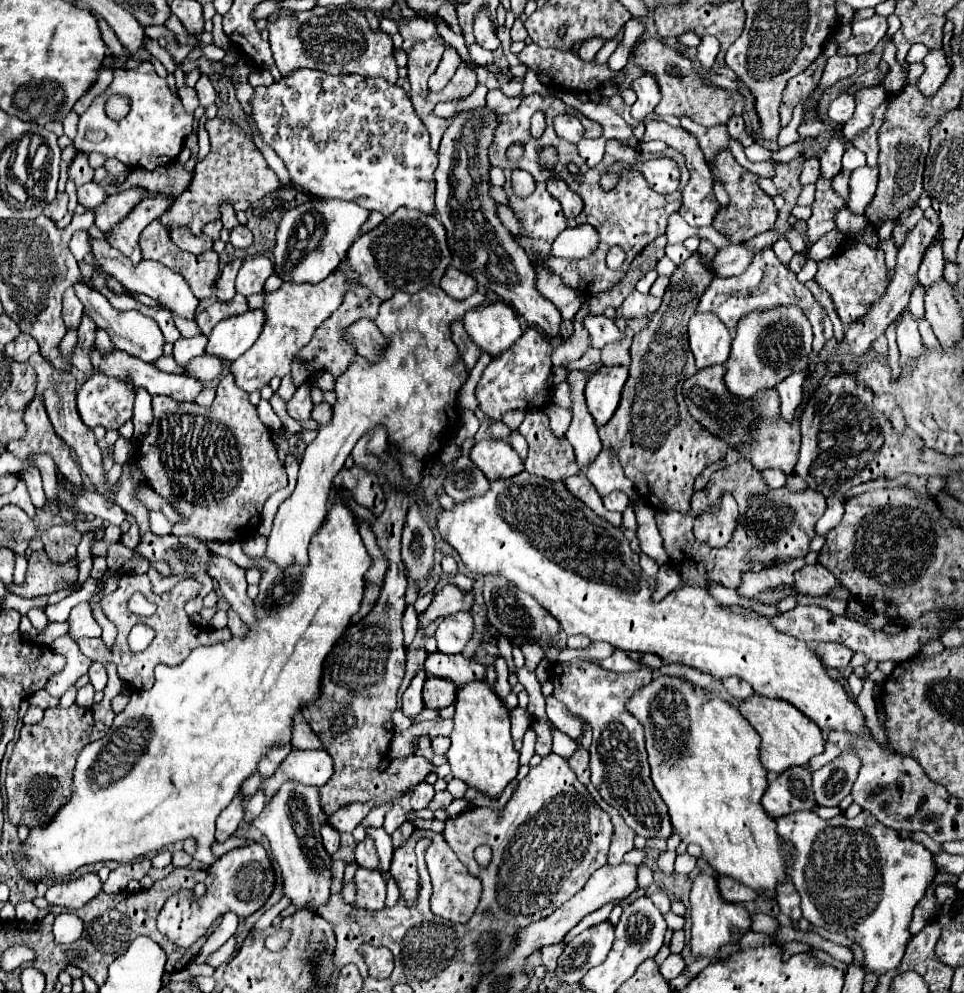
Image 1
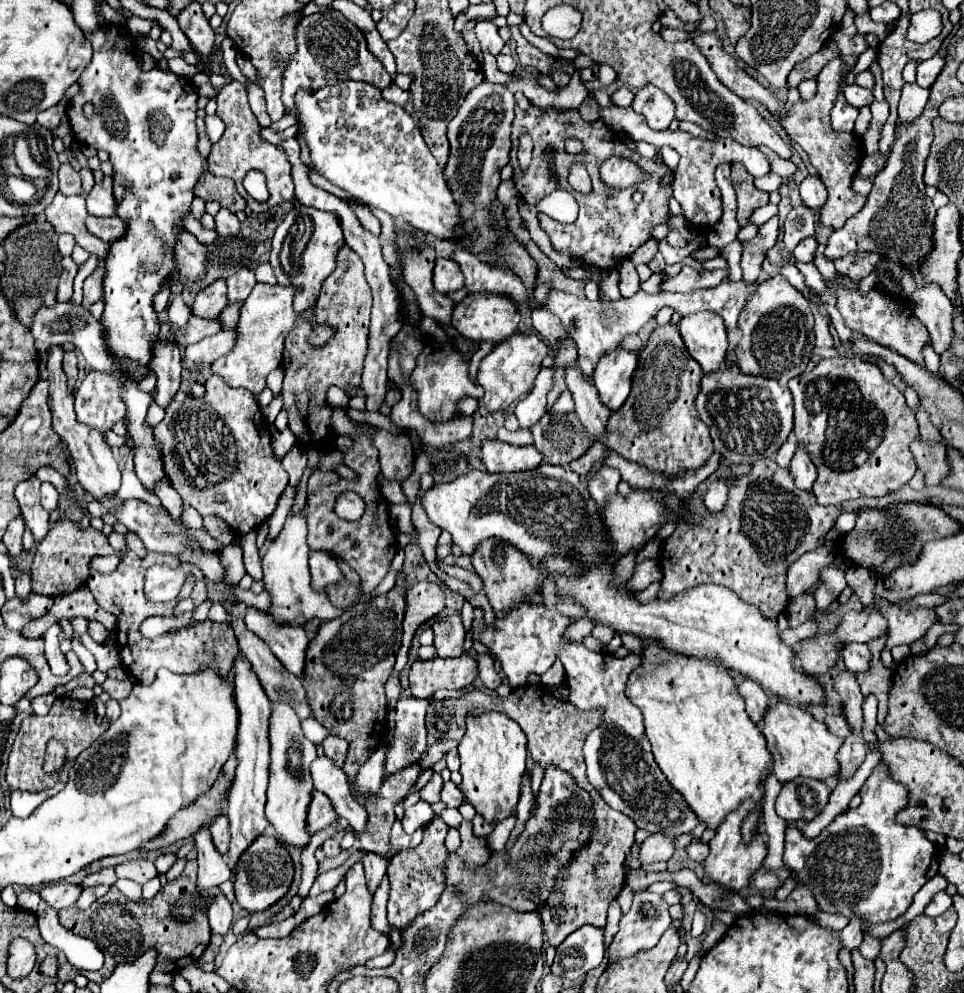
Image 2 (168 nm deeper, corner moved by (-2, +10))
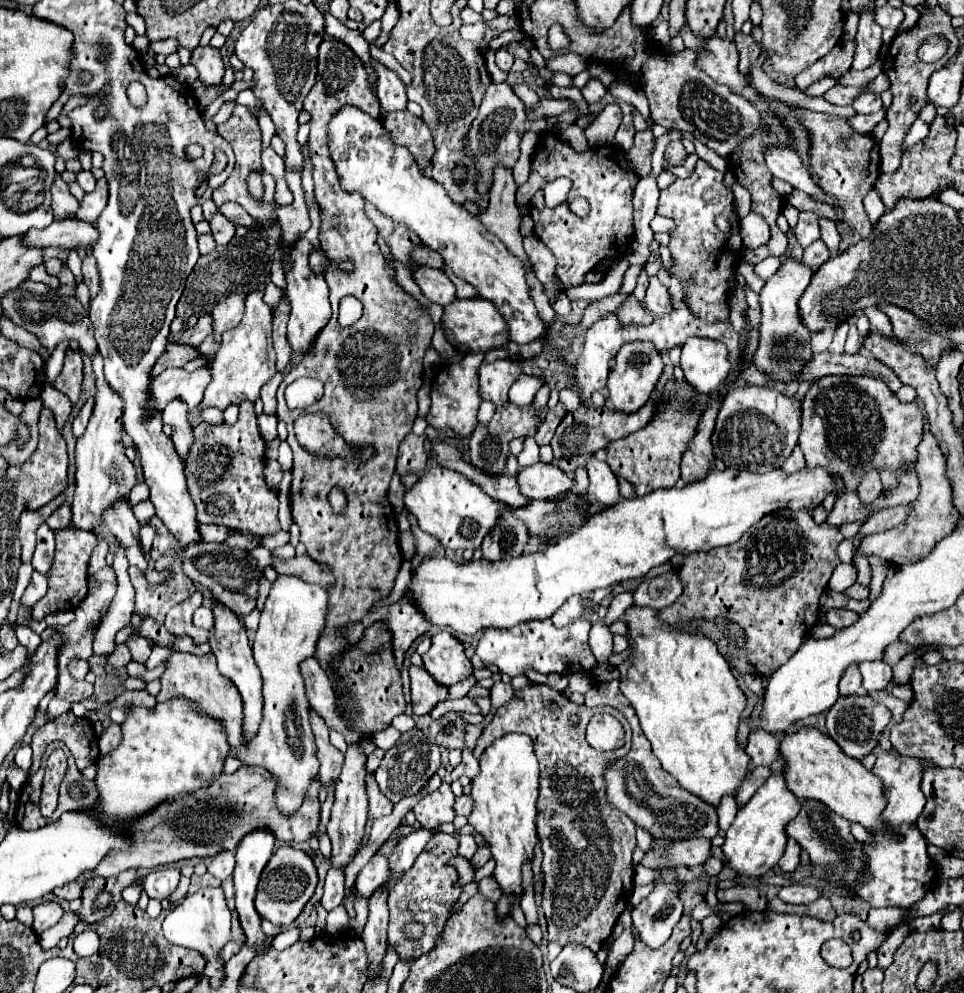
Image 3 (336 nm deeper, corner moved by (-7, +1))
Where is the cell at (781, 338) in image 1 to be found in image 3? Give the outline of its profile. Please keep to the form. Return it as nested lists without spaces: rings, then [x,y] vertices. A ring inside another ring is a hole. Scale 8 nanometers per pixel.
[[[785,262],[781,264],[779,272],[775,272],[763,286],[759,294],[761,304],[761,320],[757,326],[759,332],[759,346],[751,356],[751,364],[755,364],[771,382],[789,384],[799,378],[807,362],[813,358],[811,350],[811,332],[803,324],[799,316],[799,298],[803,296],[805,288],[811,282],[811,270],[801,262]]]

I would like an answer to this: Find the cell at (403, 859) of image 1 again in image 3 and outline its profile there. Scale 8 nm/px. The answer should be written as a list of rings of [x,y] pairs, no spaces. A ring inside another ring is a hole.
[[[435,834],[425,850],[417,856],[415,864],[403,872],[389,888],[389,944],[397,950],[401,960],[405,958],[419,958],[421,954],[429,952],[435,944],[437,934],[443,930],[449,910],[453,902],[459,898],[461,888],[457,884],[457,870],[451,864],[451,858],[457,854],[457,840],[451,834]],[[411,922],[423,924],[425,932],[419,940],[411,940],[403,934],[403,928]]]

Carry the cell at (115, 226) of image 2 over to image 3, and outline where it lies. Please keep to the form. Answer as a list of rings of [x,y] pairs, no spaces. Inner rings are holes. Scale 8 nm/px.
[[[71,218],[71,220],[61,220],[61,222],[53,222],[47,228],[39,230],[39,228],[31,228],[29,232],[21,234],[21,242],[31,246],[31,248],[47,248],[47,246],[55,246],[55,248],[93,248],[99,240],[99,230],[95,228],[95,224],[83,222],[79,218]]]

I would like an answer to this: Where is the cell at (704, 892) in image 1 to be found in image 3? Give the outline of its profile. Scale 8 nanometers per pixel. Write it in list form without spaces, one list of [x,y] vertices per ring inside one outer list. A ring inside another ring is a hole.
[[[771,766],[771,770],[771,778],[767,778],[753,798],[739,808],[735,822],[725,834],[725,844],[721,846],[725,854],[725,866],[735,870],[739,878],[761,878],[779,862],[787,842],[785,826],[801,808],[801,802],[785,786],[781,766]]]

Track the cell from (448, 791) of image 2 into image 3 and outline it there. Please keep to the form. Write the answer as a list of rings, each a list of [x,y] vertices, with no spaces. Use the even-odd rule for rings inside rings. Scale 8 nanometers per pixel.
[[[467,794],[455,798],[455,814],[461,814],[461,816],[471,814],[471,798]]]

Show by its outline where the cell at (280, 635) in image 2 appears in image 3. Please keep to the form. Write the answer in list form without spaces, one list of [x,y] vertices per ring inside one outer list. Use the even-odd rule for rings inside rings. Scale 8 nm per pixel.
[[[311,656],[299,664],[299,670],[305,680],[305,694],[307,694],[311,708],[315,708],[315,712],[319,712],[319,716],[323,716],[323,720],[327,720],[329,728],[341,732],[348,744],[358,743],[362,737],[361,734],[350,731],[345,722],[341,722],[341,714],[337,714],[339,712],[337,696],[333,692],[331,680],[329,680],[327,672],[321,668],[321,664]]]

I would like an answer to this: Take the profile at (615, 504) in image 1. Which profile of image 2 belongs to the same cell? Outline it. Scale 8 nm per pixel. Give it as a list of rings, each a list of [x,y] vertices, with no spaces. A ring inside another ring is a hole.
[[[600,465],[600,469],[590,477],[588,491],[592,499],[602,505],[608,495],[616,493],[616,485],[620,483],[620,473],[608,465]]]

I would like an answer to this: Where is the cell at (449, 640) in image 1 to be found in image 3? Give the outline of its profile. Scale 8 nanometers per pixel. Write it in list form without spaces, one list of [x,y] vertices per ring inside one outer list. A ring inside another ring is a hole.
[[[439,632],[431,640],[431,650],[423,654],[423,666],[437,682],[453,686],[471,674],[473,666],[465,656],[465,646],[455,636]]]

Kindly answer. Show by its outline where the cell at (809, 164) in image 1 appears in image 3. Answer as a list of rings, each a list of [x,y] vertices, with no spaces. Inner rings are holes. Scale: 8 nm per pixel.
[[[819,218],[819,226],[821,226],[821,238],[827,244],[831,256],[839,254],[839,248],[837,246],[839,246],[841,236],[837,232],[837,224],[833,220],[829,220],[829,218]]]

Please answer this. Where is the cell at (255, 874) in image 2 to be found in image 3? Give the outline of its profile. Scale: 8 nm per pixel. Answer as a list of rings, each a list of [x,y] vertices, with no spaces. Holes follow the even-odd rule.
[[[281,846],[275,850],[275,854],[261,872],[255,896],[255,908],[259,916],[269,920],[271,924],[287,926],[301,914],[307,900],[313,896],[315,886],[317,886],[317,870],[313,866],[313,860],[305,852],[293,846]]]

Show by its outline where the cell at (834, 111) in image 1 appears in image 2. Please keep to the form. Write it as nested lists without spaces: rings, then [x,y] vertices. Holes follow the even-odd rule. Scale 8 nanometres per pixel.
[[[846,85],[846,87],[844,87],[844,97],[846,97],[846,101],[848,101],[852,107],[856,107],[856,109],[860,109],[860,107],[864,107],[864,105],[870,105],[870,103],[874,101],[872,91],[870,91],[870,89],[862,89],[862,87],[858,87],[858,85]]]

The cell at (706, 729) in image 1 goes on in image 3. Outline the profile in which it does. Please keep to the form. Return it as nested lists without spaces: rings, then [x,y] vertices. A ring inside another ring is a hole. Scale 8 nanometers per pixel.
[[[631,606],[625,610],[625,618],[633,646],[629,658],[617,666],[621,672],[621,692],[635,708],[641,730],[651,742],[655,756],[661,760],[663,770],[675,776],[683,790],[717,808],[725,794],[737,794],[737,788],[751,768],[751,758],[737,740],[737,728],[747,704],[745,694],[741,692],[731,666],[707,636],[687,636],[687,632],[679,632],[679,626],[655,620],[655,610],[651,608]]]

